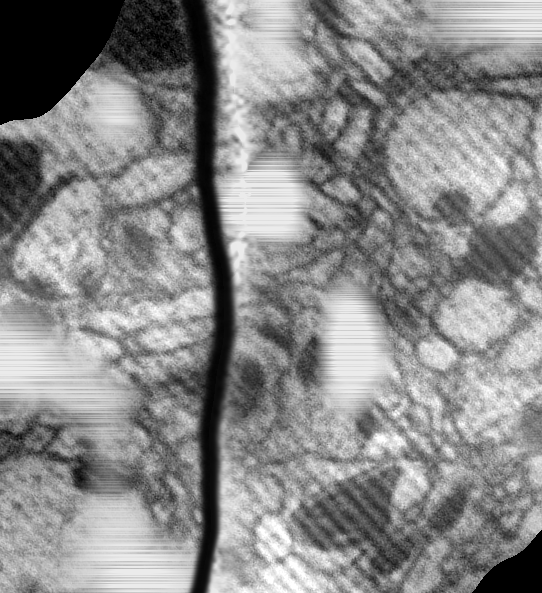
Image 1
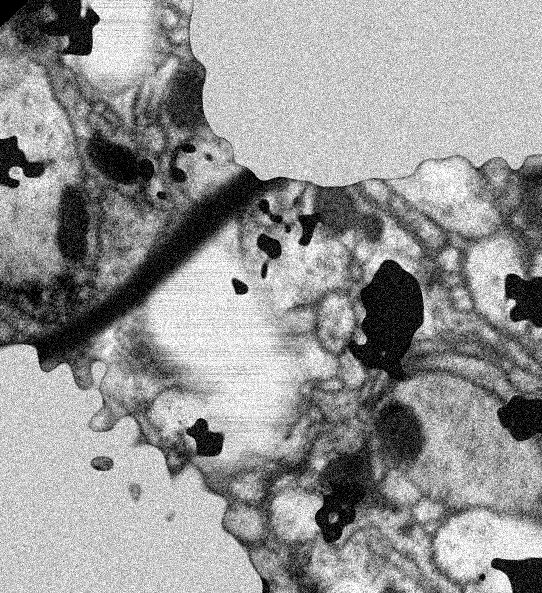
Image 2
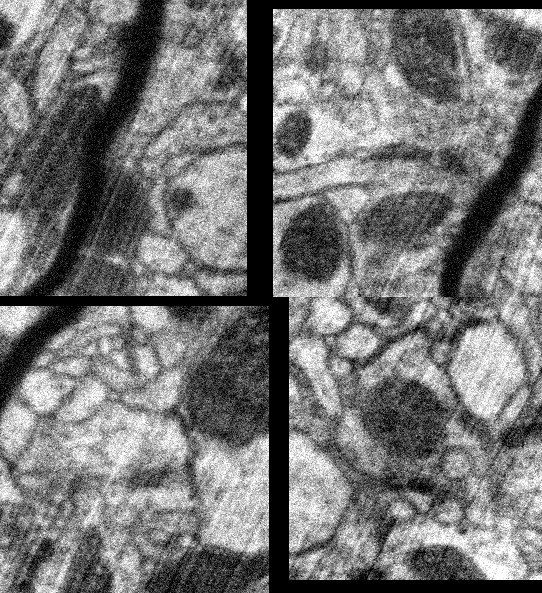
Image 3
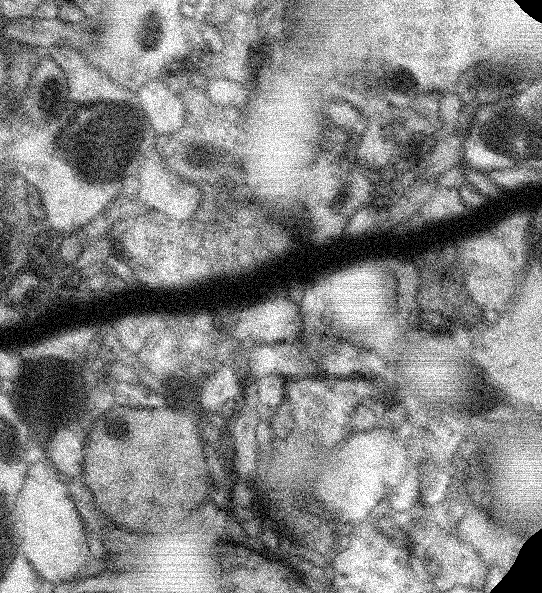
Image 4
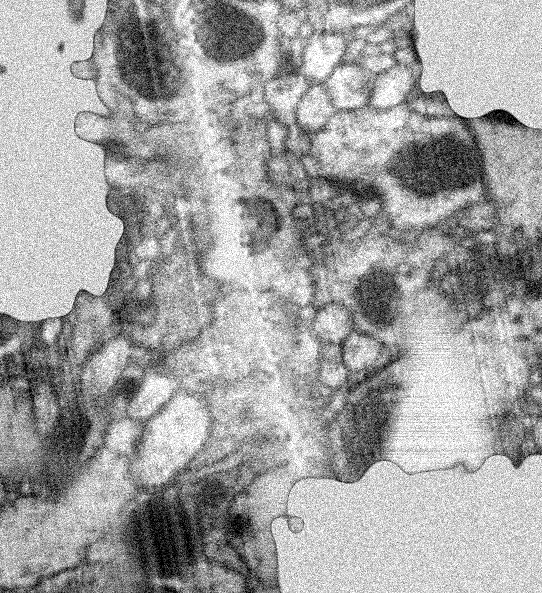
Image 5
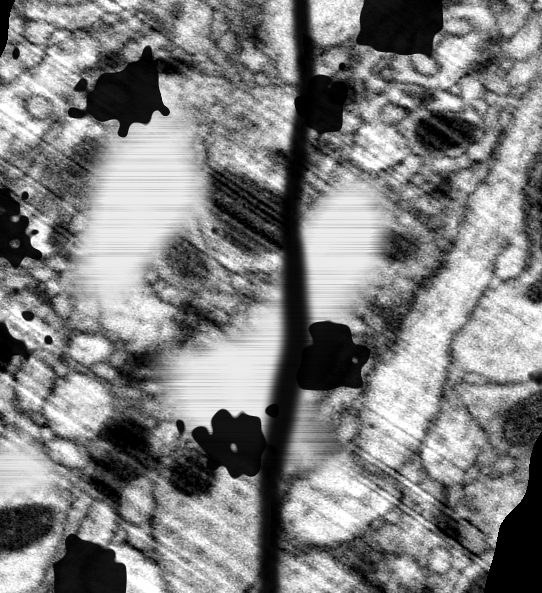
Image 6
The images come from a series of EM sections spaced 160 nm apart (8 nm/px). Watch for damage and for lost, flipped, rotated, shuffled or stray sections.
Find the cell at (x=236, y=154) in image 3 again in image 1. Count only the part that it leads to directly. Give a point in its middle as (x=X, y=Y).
(x=448, y=158)

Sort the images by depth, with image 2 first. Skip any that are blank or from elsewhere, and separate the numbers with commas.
2, 6, 1, 4, 3, 5

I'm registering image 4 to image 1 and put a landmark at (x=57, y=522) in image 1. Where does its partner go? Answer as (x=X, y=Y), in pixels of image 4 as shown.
(x=413, y=24)

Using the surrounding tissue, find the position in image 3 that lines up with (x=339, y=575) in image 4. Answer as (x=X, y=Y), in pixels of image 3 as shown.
(x=501, y=482)

